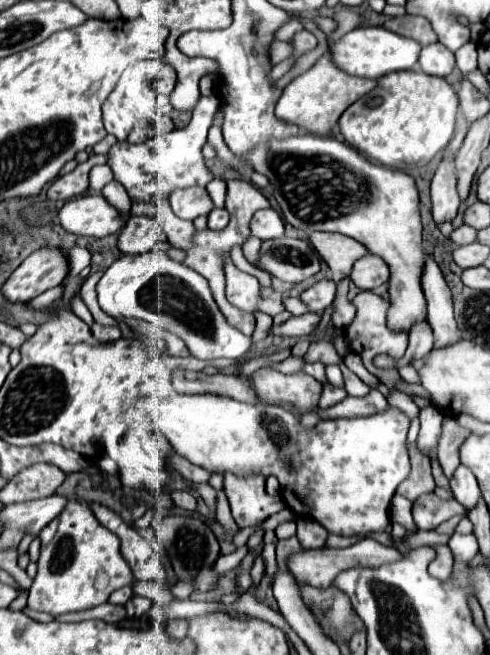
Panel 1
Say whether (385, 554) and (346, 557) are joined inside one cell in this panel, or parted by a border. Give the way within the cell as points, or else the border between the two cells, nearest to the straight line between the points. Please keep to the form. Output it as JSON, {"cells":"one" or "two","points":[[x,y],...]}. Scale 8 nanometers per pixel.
{"cells":"one","points":[[365,551]]}

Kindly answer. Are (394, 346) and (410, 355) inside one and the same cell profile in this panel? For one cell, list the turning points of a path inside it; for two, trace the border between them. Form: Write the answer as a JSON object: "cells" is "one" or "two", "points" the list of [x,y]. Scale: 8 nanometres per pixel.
{"cells":"two","points":[[399,371],[377,368],[374,365],[374,359],[378,355],[389,355],[392,359],[403,357],[408,346],[408,333]]}

